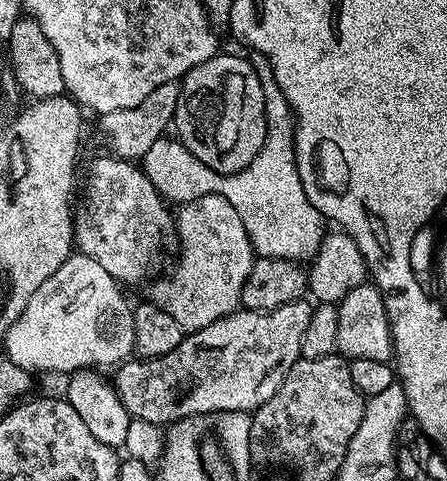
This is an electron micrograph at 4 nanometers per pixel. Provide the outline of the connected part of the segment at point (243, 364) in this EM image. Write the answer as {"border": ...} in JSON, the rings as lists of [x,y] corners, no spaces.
{"border":[[[307,299],[285,303],[264,313],[240,308],[227,317],[217,319],[217,323],[209,323],[209,327],[190,330],[183,341],[169,351],[169,355],[122,362],[117,369],[119,374],[113,377],[115,390],[119,392],[121,403],[125,403],[132,418],[160,427],[198,418],[198,413],[251,413],[261,407],[261,403],[273,399],[273,391],[281,387],[289,367],[299,361],[301,339],[309,328],[312,308],[312,302]]]}

